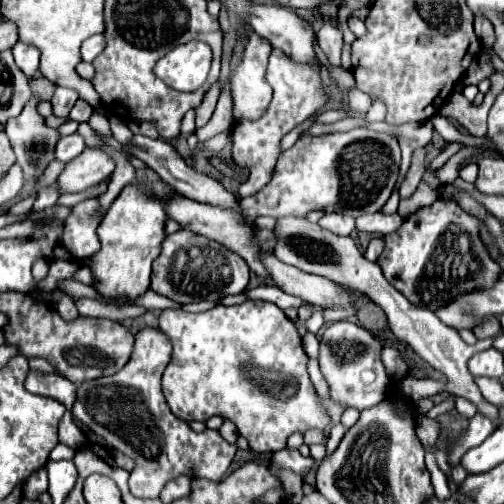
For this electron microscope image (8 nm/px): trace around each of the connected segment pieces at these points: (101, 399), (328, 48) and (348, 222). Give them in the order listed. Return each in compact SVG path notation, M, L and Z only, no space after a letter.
M140 329L130 361L112 377L100 377L78 385L78 399L72 409L72 415L100 435L108 447L136 461L130 473L130 491L136 497L158 497L162 487L178 475L222 481L236 453L236 445L222 439L216 429L196 433L190 429L188 421L178 419L170 411L160 389L170 353L172 343L160 329Z
M322 27L318 31L320 37L320 47L324 51L324 55L328 57L330 65L338 67L340 65L340 51L342 51L342 31L340 27Z
M324 215L318 225L336 235L350 235L354 231L354 219L348 215Z

